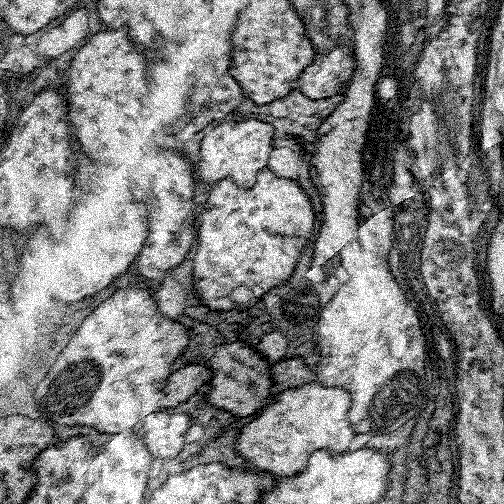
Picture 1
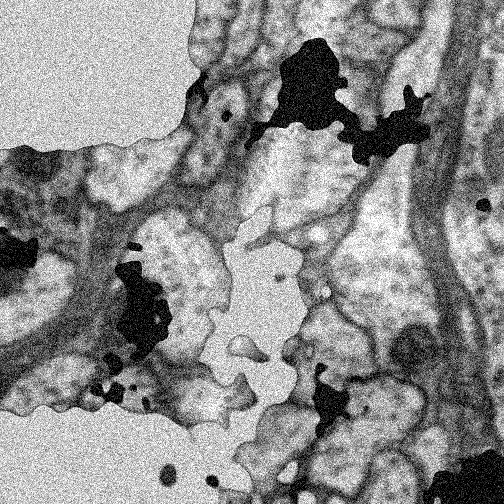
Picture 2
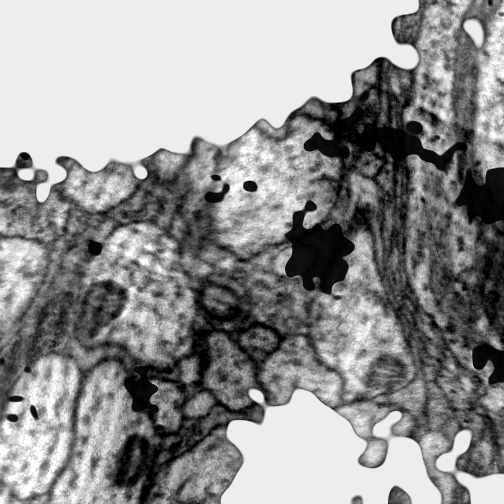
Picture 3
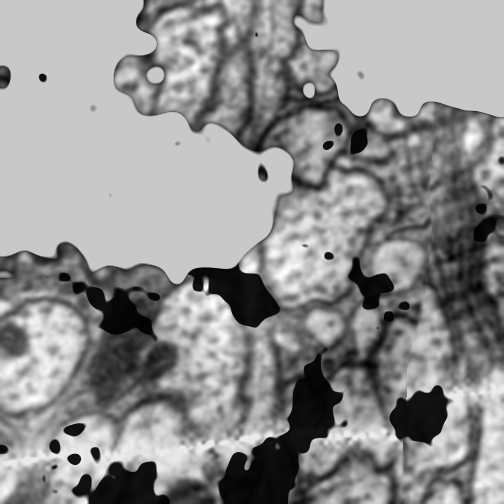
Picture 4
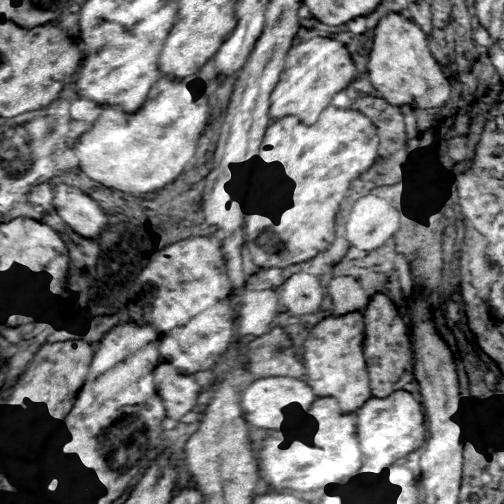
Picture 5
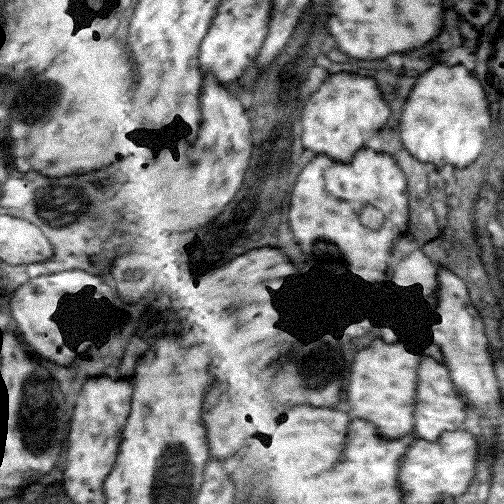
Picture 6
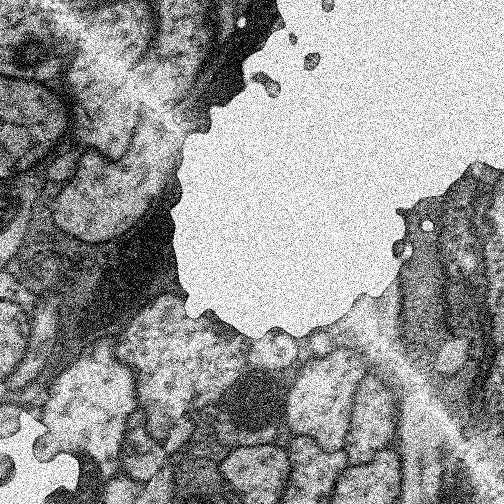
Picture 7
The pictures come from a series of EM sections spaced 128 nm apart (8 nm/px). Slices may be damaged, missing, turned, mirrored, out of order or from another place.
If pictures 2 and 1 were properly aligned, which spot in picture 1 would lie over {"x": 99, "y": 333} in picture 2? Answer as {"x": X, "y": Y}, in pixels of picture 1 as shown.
{"x": 57, "y": 398}

